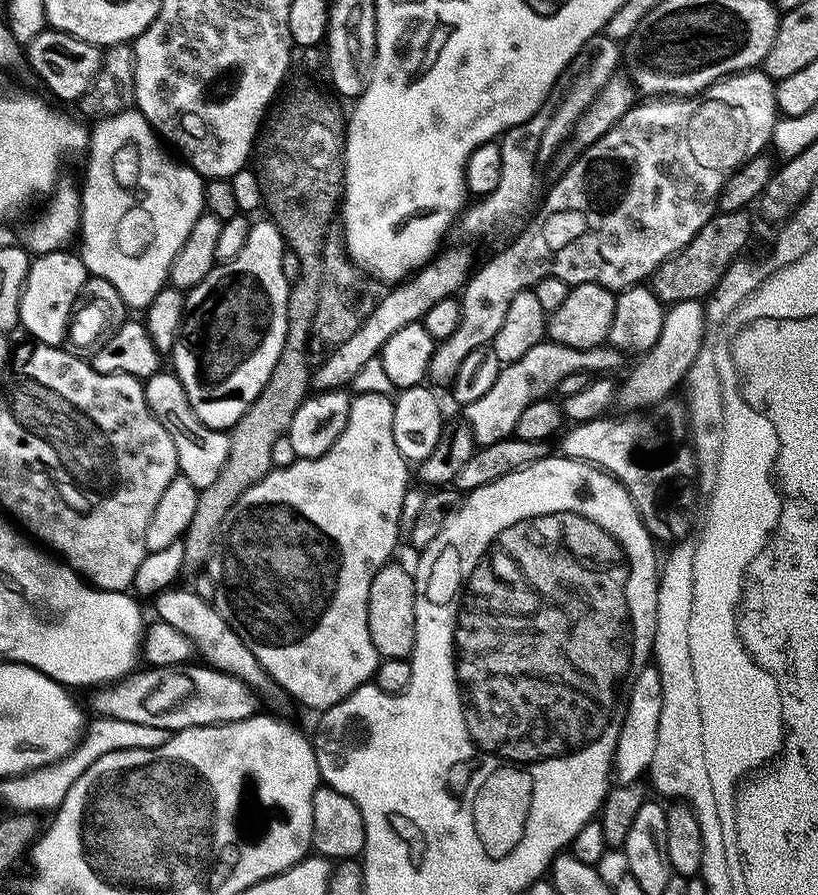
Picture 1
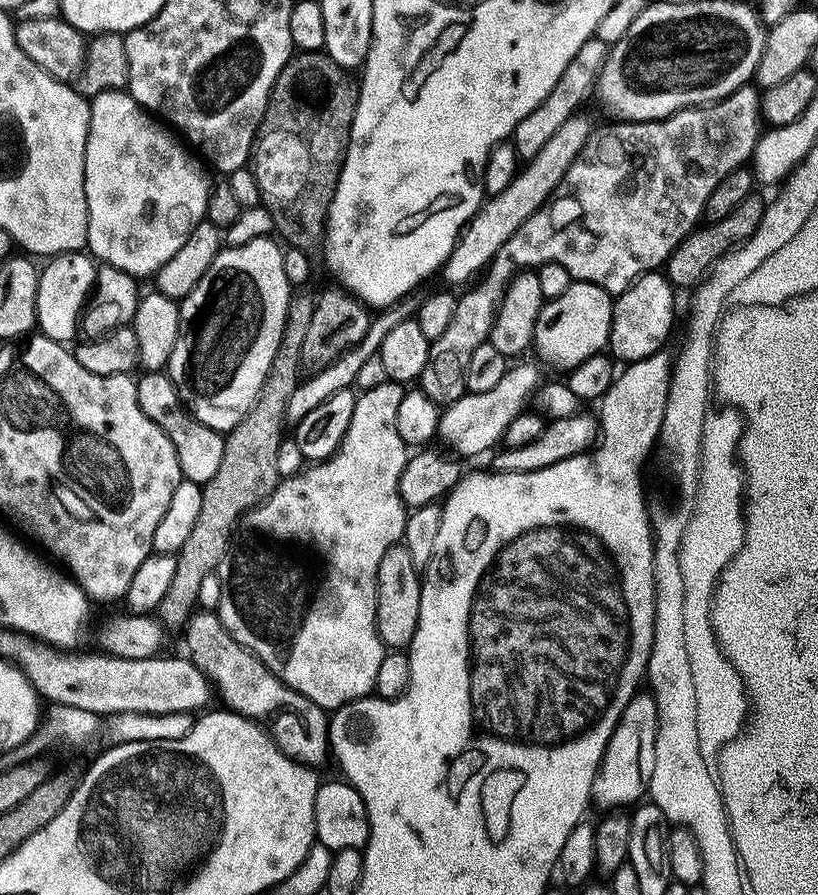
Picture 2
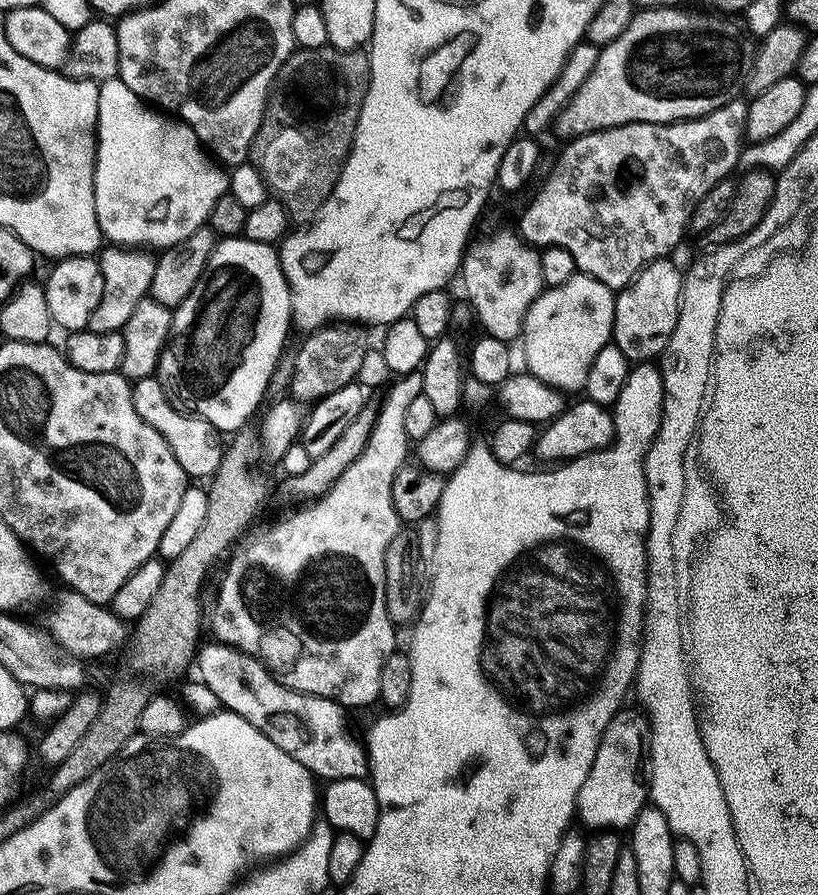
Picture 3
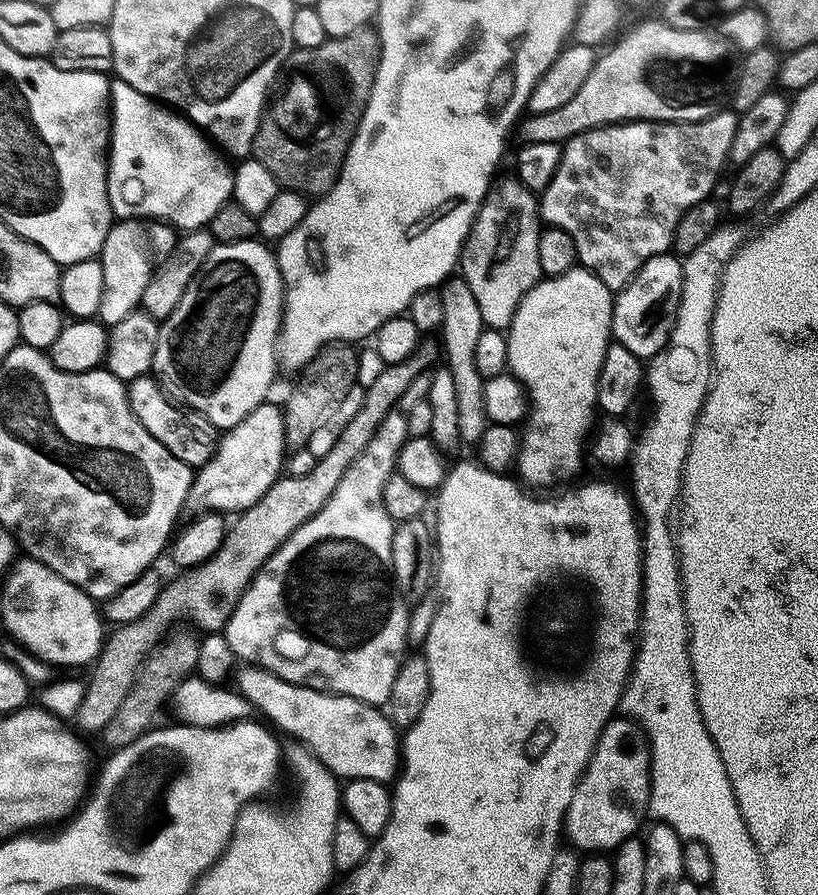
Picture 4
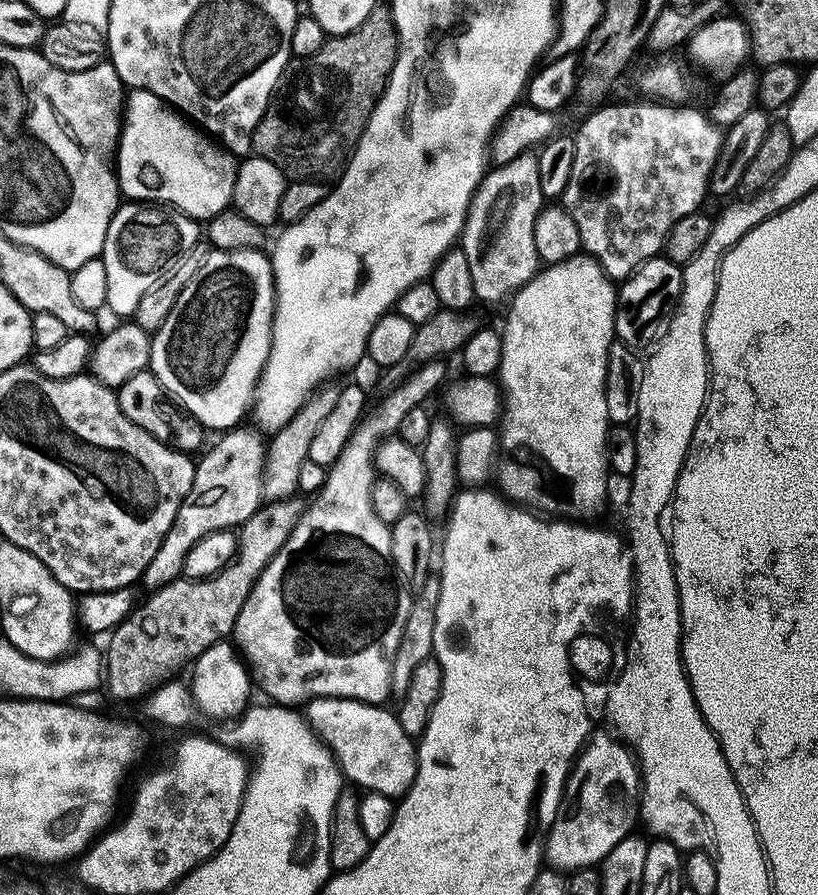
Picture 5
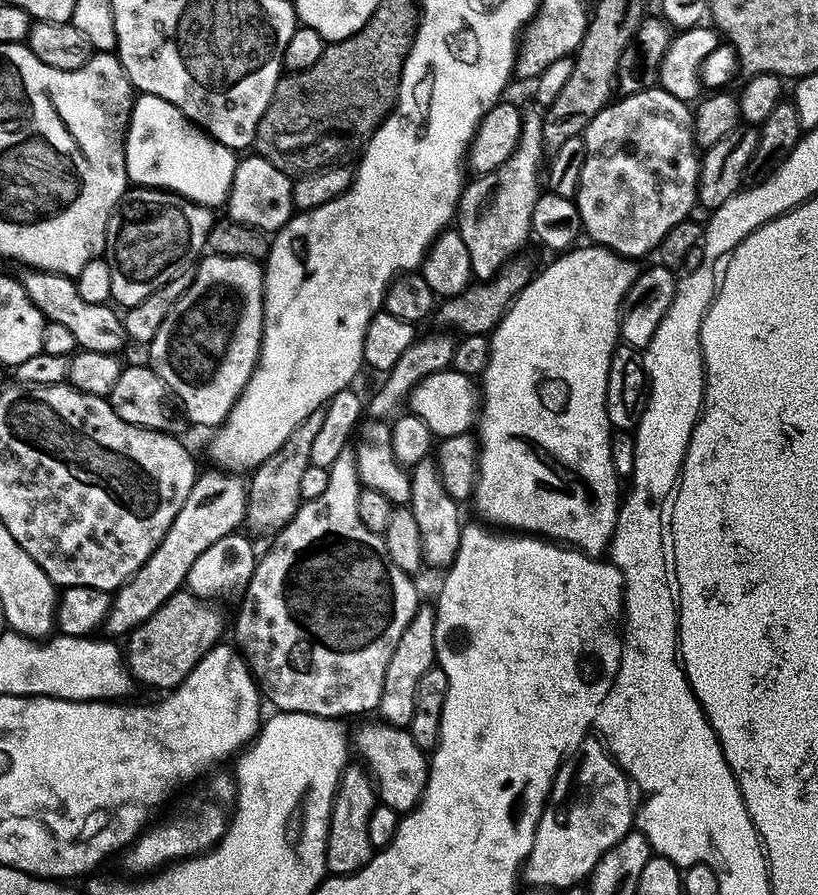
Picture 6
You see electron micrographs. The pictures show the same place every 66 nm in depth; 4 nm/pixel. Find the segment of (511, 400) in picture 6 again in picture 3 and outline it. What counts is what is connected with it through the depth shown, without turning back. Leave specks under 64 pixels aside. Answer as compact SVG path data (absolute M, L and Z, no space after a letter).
M577 274L573 280L566 282L566 286L548 288L538 298L538 302L534 302L524 323L522 345L524 344L524 360L528 363L527 371L557 393L583 393L586 378L590 378L590 366L594 366L594 358L602 354L607 344L613 343L616 299L617 293L612 289L583 274Z

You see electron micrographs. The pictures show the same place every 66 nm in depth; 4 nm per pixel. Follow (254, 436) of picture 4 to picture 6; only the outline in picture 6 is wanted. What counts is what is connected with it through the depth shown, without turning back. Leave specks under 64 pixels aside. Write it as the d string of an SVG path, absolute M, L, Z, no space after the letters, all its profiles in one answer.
M224 470L211 471L197 479L190 498L186 498L186 506L182 506L182 514L174 518L174 526L158 550L154 550L146 566L142 566L142 570L138 570L138 574L134 574L134 578L115 593L106 621L109 637L127 637L145 624L163 604L177 596L187 585L190 566L194 566L194 562L198 562L198 558L202 558L202 554L206 554L214 542L235 536L245 527L248 518L248 484L240 481L243 479L239 475Z

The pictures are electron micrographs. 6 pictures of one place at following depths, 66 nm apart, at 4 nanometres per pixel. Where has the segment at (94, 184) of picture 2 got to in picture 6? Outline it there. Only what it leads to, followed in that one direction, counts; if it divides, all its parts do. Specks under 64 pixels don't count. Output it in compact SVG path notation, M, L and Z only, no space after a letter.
M145 95L133 103L126 166L129 181L135 187L172 192L204 208L219 210L227 205L237 163L237 153L213 140L203 128L197 128L178 106Z

